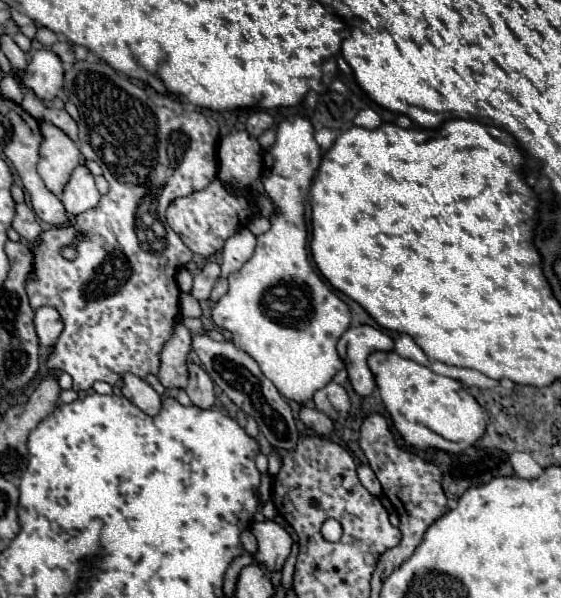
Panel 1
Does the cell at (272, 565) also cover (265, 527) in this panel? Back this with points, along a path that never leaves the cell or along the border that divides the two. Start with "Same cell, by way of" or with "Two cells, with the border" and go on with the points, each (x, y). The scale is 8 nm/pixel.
Same cell, by way of (268, 546)

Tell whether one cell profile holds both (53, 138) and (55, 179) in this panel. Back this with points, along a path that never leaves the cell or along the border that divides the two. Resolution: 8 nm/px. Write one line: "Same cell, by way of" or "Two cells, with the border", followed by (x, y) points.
Same cell, by way of (56, 177)

